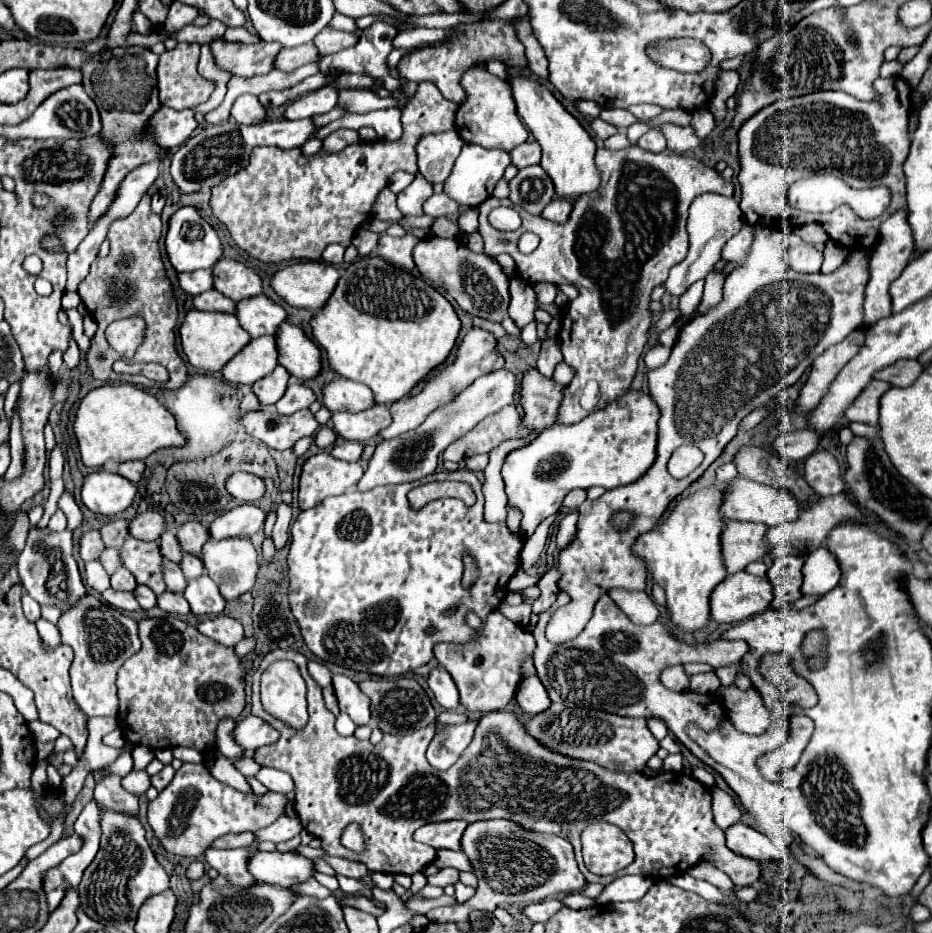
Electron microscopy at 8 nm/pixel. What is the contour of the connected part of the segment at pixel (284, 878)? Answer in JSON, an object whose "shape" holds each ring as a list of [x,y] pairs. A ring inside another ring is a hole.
{"shape":[[[255,851],[249,863],[251,875],[255,879],[273,883],[279,887],[291,887],[295,883],[307,881],[315,875],[315,863],[299,853],[281,853],[281,851]]]}

